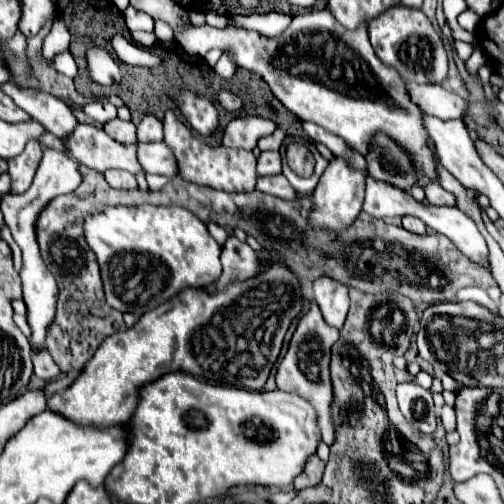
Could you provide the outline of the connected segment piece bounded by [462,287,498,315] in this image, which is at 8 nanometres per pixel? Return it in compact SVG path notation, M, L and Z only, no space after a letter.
M466 287L466 289L462 289L462 297L464 297L464 301L476 301L478 305L486 307L490 313L496 313L498 315L498 305L488 297L488 293L484 289Z

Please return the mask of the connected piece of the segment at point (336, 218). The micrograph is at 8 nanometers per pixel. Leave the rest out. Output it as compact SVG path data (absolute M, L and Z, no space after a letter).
M334 157L330 165L326 167L324 175L320 177L314 193L310 195L314 207L308 211L308 225L312 229L328 229L328 231L344 231L348 229L358 213L362 211L364 201L364 175L350 169L346 161L340 157Z

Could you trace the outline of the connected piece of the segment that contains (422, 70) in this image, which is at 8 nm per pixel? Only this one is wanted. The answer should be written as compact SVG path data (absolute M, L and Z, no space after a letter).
M406 5L386 9L368 23L368 35L378 59L384 65L394 67L402 79L416 81L420 85L440 85L448 77L450 59L444 39L420 9Z

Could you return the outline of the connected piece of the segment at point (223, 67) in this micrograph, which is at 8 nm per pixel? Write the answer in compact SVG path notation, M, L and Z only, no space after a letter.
M222 55L220 59L218 59L218 63L216 63L216 67L214 67L214 71L220 75L220 77L224 77L224 79L230 79L232 75L234 75L234 63L226 57L226 55Z

